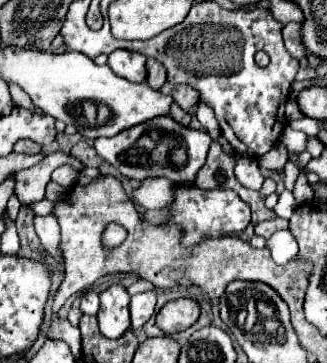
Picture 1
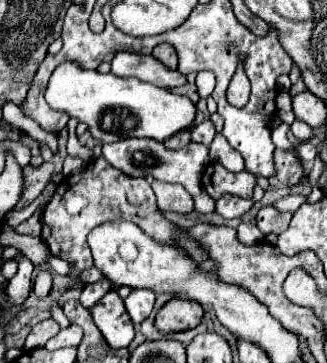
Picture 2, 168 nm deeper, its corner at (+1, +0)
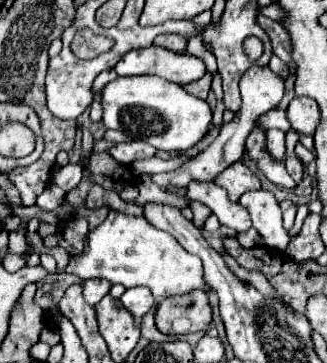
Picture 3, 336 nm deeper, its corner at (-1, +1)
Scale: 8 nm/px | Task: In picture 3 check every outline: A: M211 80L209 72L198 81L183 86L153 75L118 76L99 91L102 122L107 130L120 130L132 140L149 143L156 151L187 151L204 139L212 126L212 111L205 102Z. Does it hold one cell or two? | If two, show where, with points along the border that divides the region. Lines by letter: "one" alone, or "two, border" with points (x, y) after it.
A: two, border (181, 86), (191, 94), (204, 100)

